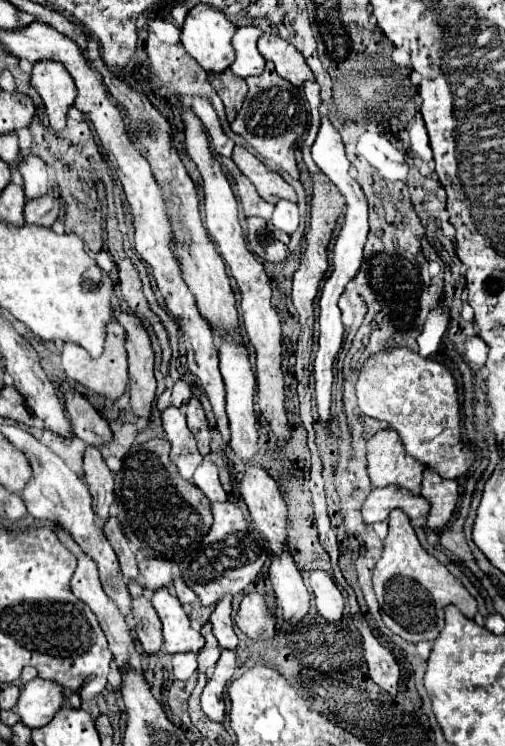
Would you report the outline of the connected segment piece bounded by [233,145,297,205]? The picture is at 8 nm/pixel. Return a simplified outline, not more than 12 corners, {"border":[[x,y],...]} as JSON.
{"border":[[245,147],[233,161],[271,205],[297,201],[293,187]]}

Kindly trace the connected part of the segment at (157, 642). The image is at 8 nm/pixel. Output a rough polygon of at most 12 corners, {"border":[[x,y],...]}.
{"border":[[129,583],[135,633],[145,653],[163,647],[161,621],[139,583]]}

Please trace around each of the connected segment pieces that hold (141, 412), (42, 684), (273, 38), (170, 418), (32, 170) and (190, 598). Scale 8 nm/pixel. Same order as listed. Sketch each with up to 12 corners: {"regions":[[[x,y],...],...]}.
{"regions":[[[115,317],[127,331],[133,413],[151,421],[153,349],[141,321]],[[35,677],[15,713],[29,729],[45,727],[63,703],[63,687]],[[265,33],[259,53],[295,87],[315,79],[291,43]],[[177,407],[161,413],[171,461],[191,481],[203,463],[197,441]],[[39,157],[19,165],[25,197],[37,199],[49,191],[47,167]],[[179,577],[175,579],[177,599],[181,603],[195,603],[195,595],[185,587]]]}

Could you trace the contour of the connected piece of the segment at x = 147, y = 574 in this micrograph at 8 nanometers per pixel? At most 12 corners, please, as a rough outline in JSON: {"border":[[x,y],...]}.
{"border":[[167,559],[139,563],[141,583],[157,591],[173,585]]}

